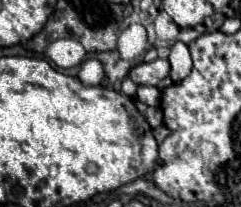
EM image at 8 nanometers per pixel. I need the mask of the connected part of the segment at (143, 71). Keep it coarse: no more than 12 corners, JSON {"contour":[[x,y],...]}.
{"contour":[[156,58],[130,70],[136,84],[158,86],[170,76],[170,62]]}

